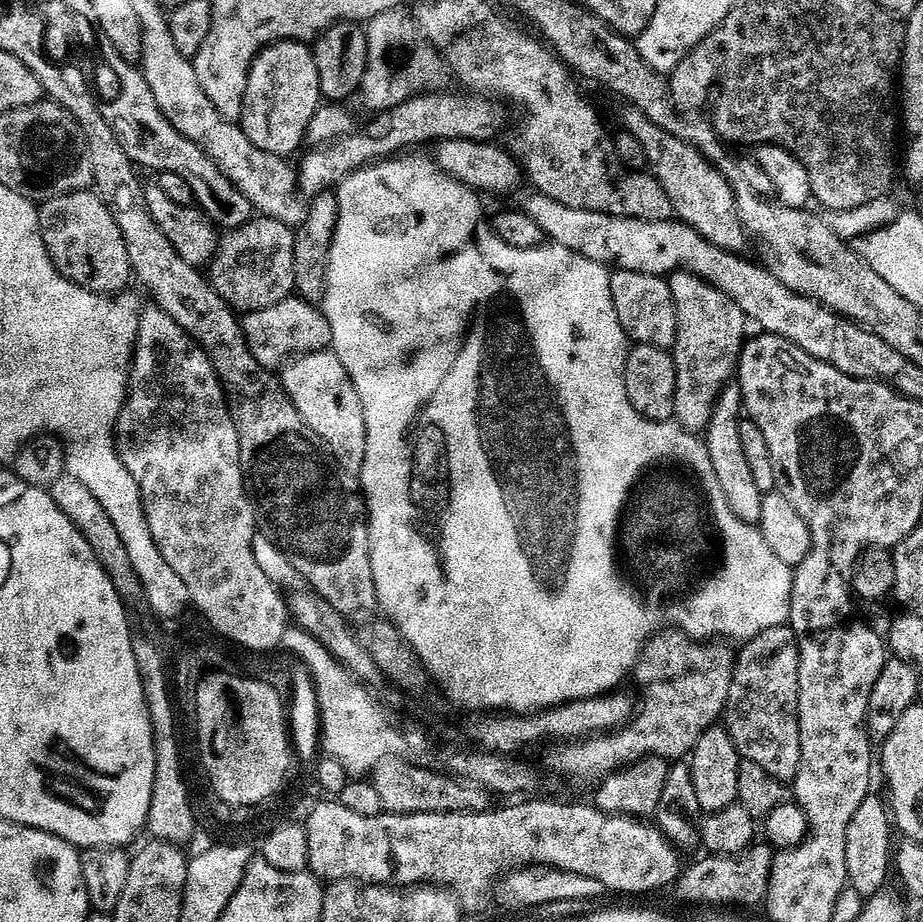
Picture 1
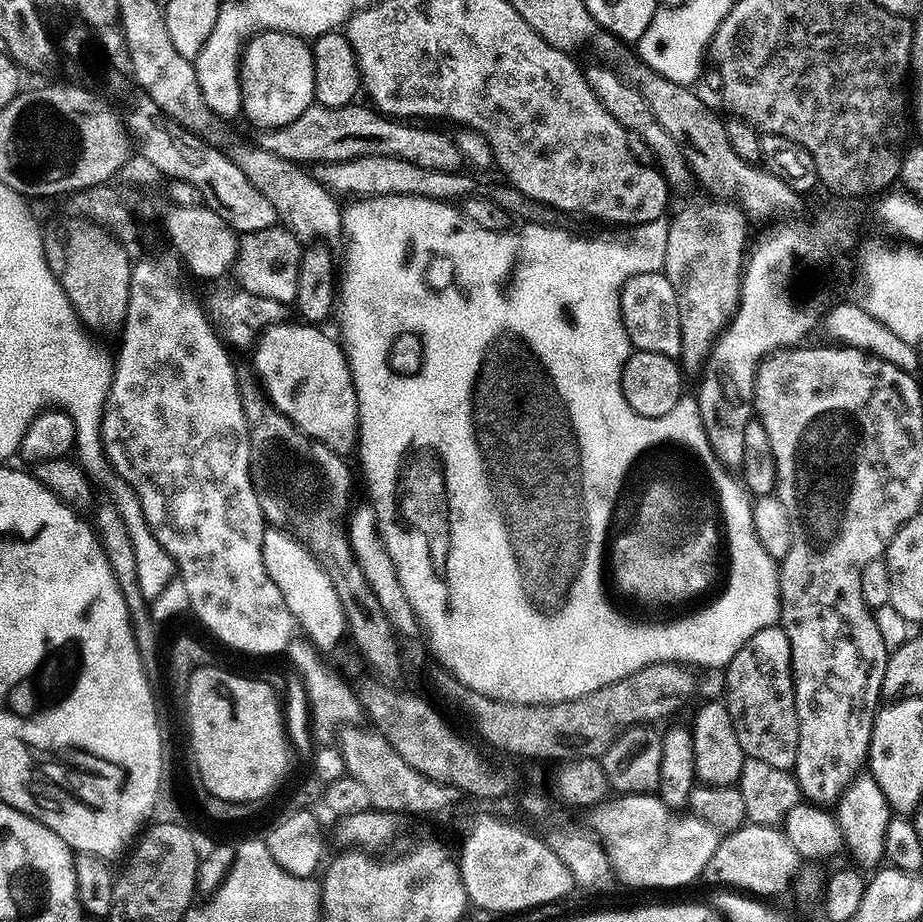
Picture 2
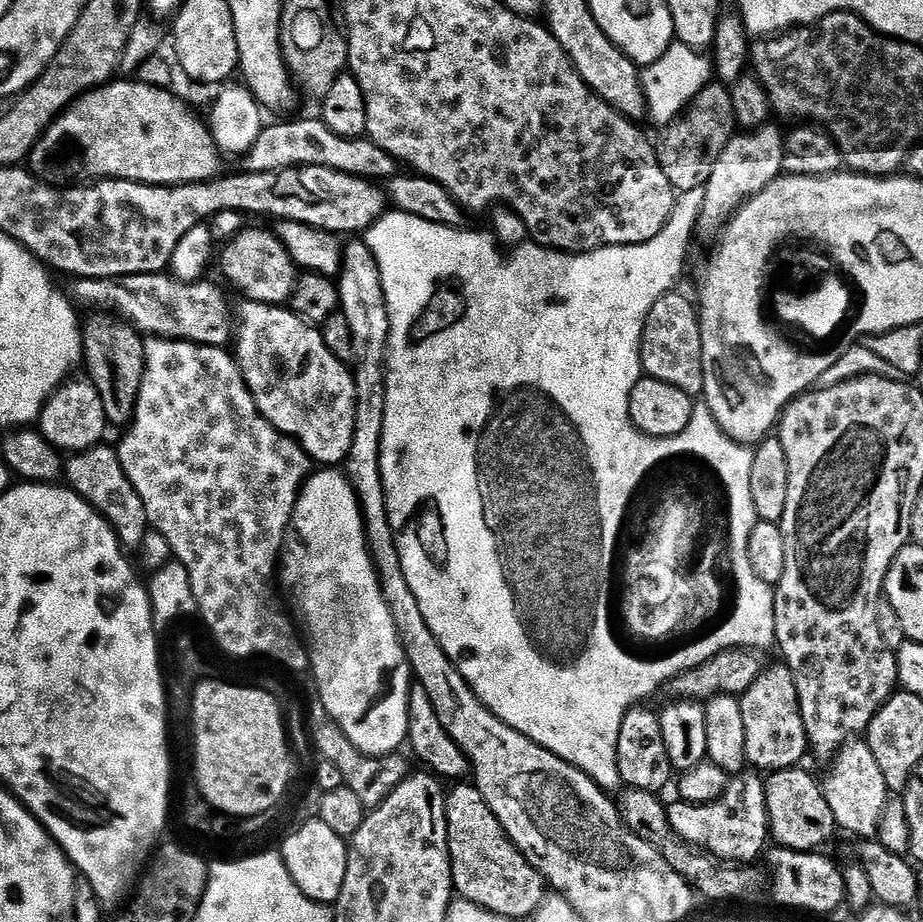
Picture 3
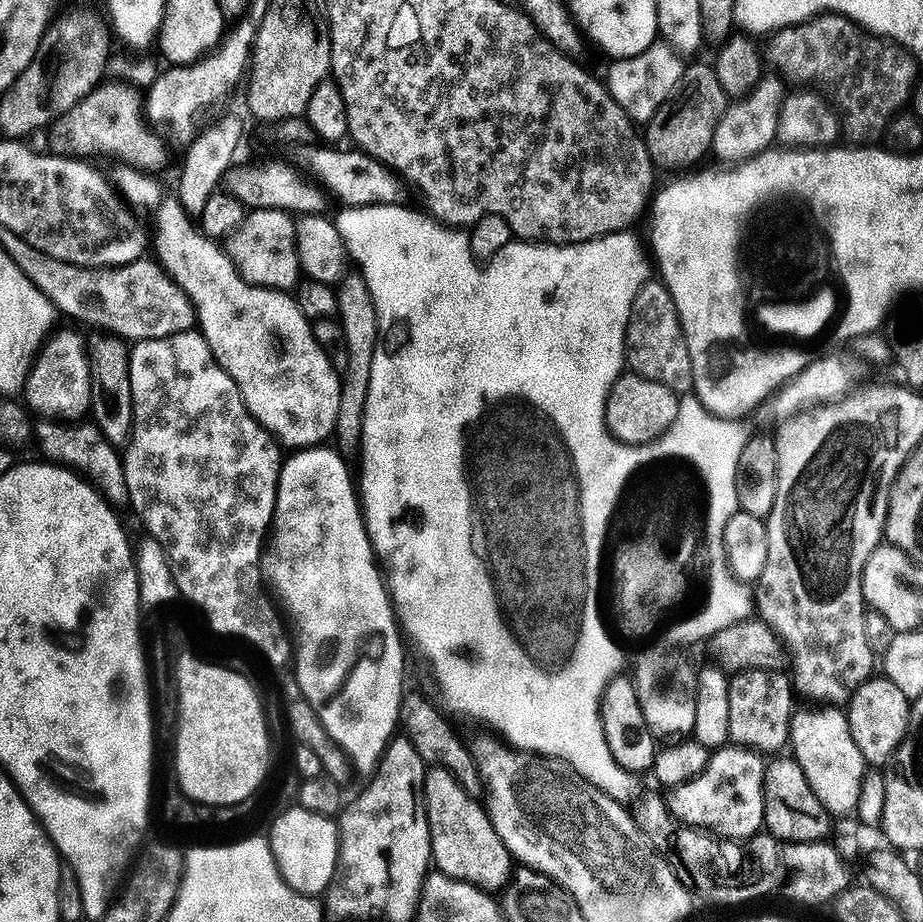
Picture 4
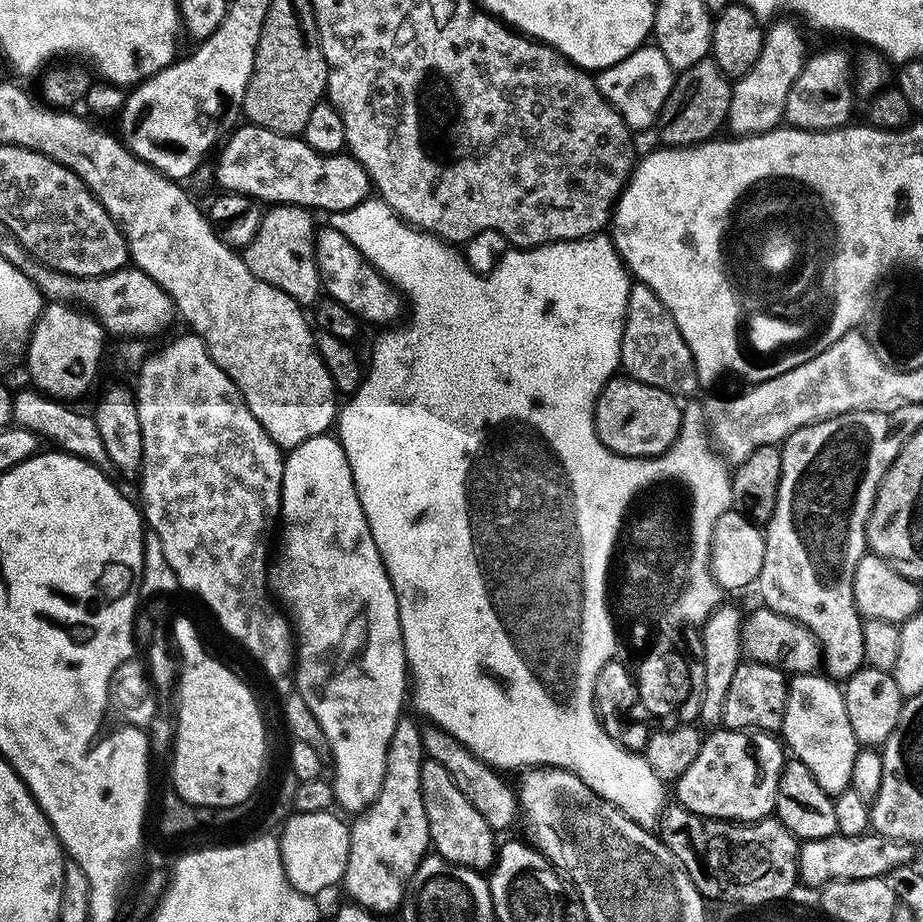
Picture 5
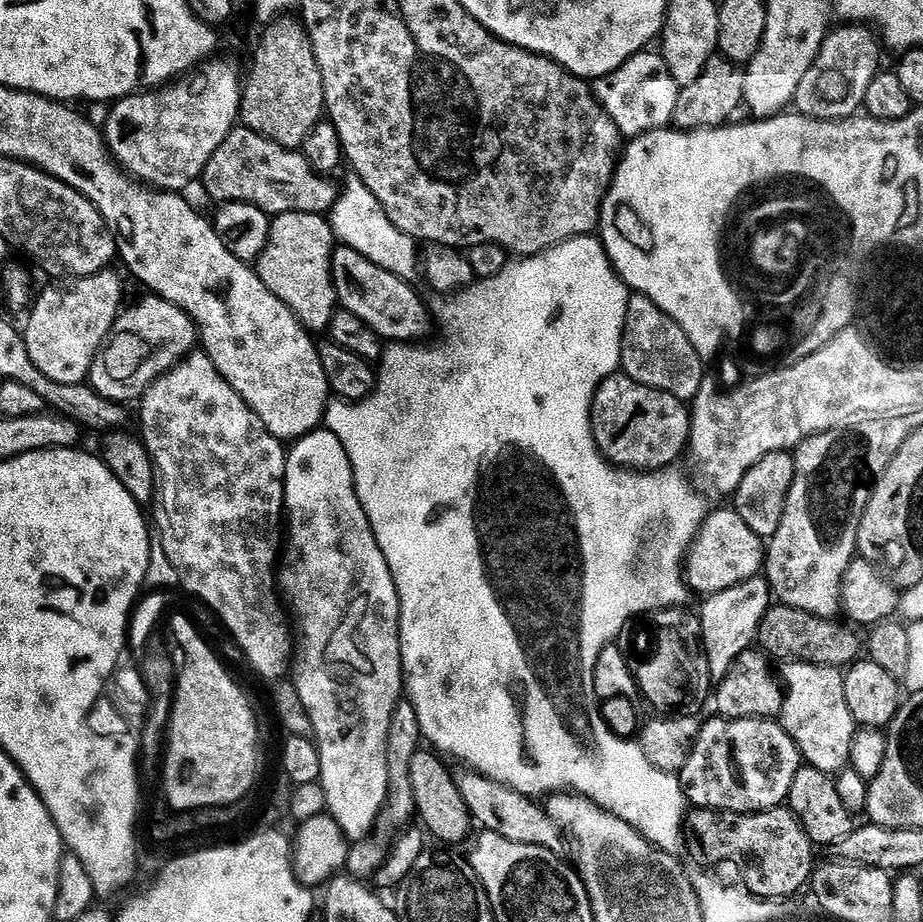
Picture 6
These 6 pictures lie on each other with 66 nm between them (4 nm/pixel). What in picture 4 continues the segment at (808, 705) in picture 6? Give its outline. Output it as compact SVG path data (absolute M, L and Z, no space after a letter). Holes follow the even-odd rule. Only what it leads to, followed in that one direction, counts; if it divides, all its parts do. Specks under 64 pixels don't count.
M824 706L821 712L797 711L792 717L791 747L796 747L794 759L801 764L814 794L833 818L849 817L857 811L862 798L869 761L850 734L847 715L839 707Z

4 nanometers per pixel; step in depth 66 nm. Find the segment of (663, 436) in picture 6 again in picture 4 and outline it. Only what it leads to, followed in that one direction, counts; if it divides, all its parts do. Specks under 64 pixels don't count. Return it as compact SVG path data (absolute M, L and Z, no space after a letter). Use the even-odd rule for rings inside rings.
M635 374L621 375L608 395L608 428L624 444L644 445L671 433L680 416L681 397L666 386Z

